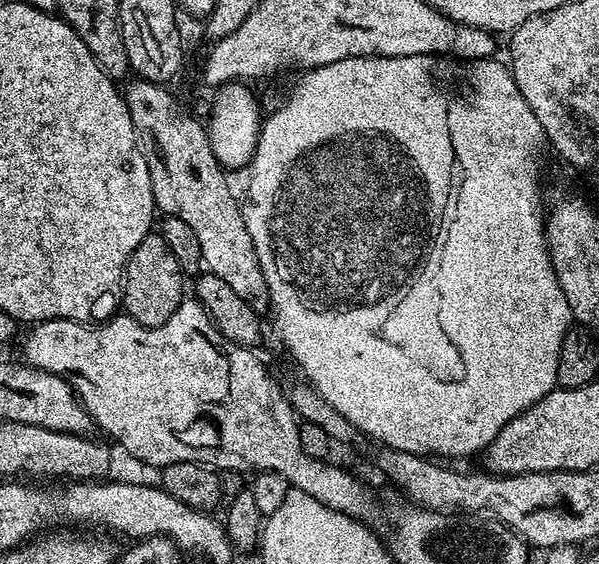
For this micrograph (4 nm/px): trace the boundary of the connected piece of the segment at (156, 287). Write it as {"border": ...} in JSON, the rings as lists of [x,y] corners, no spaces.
{"border":[[[149,233],[142,241],[142,245],[134,249],[128,267],[124,271],[123,310],[143,327],[162,325],[170,321],[174,309],[178,309],[178,305],[186,298],[184,282],[186,282],[186,276],[180,270],[178,257],[170,253],[170,245],[166,245],[164,236],[159,233]]]}

